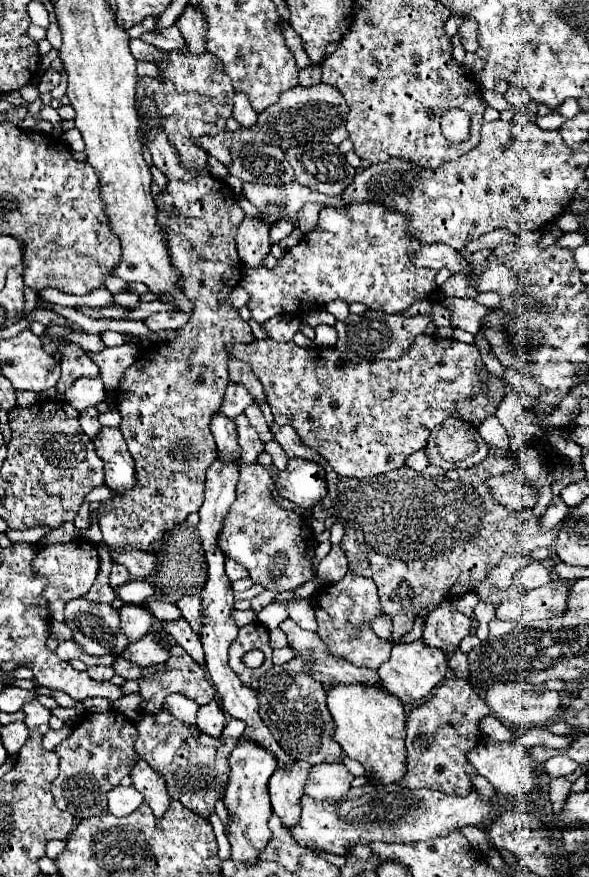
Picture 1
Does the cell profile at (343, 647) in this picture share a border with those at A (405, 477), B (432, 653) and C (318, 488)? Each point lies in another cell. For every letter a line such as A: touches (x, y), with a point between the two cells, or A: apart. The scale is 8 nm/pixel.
A: touches (375, 586)
B: touches (387, 659)
C: apart

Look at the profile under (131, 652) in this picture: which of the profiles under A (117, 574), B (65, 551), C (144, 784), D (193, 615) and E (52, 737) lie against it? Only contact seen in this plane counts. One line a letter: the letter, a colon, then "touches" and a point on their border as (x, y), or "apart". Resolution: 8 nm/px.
A: apart
B: apart
C: apart
D: apart
E: apart

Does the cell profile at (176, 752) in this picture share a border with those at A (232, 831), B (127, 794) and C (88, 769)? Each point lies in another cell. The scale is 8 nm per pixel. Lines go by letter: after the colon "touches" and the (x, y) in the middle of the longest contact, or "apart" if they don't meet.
A: touches (229, 768)
B: apart
C: touches (134, 741)

